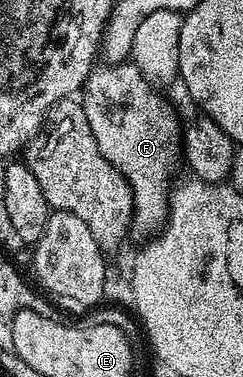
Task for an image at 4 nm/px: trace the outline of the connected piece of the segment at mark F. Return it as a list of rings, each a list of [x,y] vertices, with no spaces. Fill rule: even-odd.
[[[133,63],[112,65],[103,64],[91,69],[85,85],[80,90],[80,100],[84,107],[84,115],[88,115],[88,123],[92,127],[92,135],[96,135],[96,147],[100,147],[100,155],[124,175],[130,185],[134,207],[130,214],[130,233],[133,236],[149,239],[161,230],[170,213],[170,191],[172,180],[170,172],[174,164],[180,161],[180,125],[178,117],[173,113],[171,102],[157,93],[155,86],[147,81],[144,74]]]

